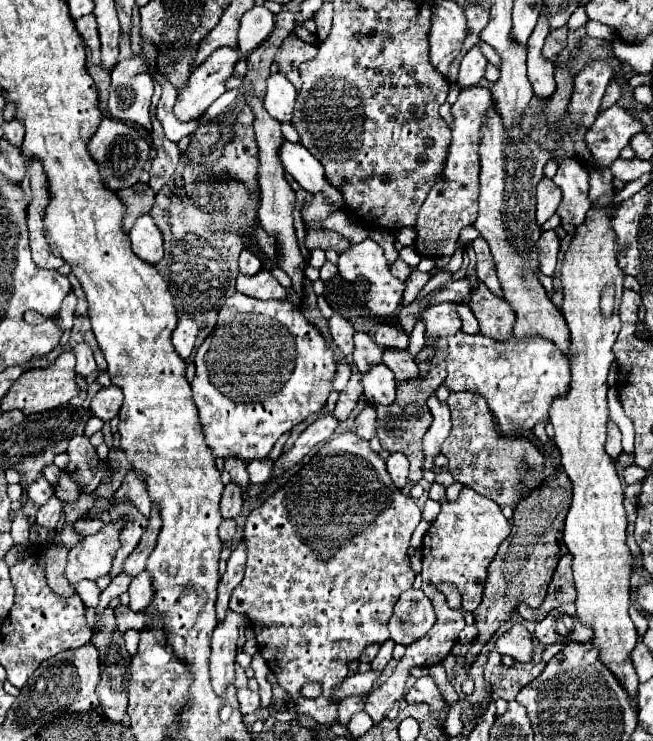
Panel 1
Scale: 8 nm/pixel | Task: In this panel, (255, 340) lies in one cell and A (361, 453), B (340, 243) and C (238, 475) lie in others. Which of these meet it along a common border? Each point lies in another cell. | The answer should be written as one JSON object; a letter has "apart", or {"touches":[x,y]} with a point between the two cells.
{"A":"apart","B":"apart","C":{"touches":[238,456]}}

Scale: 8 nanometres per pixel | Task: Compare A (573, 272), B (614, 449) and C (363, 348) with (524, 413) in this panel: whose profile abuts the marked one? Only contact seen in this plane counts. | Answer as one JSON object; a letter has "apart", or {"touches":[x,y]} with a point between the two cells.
{"A":{"touches":[567,387]},"B":"apart","C":"apart"}

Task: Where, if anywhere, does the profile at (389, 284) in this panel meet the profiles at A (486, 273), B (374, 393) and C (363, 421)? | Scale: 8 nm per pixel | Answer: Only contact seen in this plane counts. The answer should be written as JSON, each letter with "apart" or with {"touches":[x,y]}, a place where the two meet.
{"A":"apart","B":"apart","C":"apart"}

